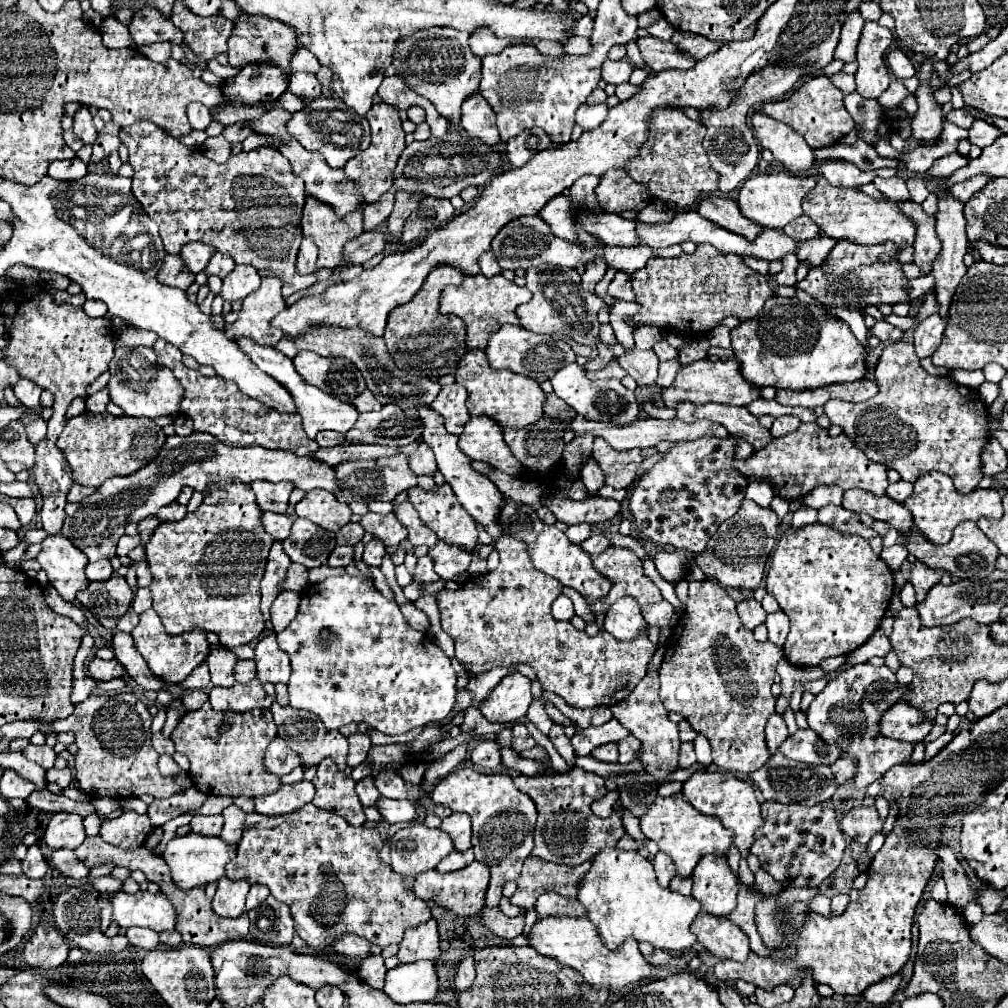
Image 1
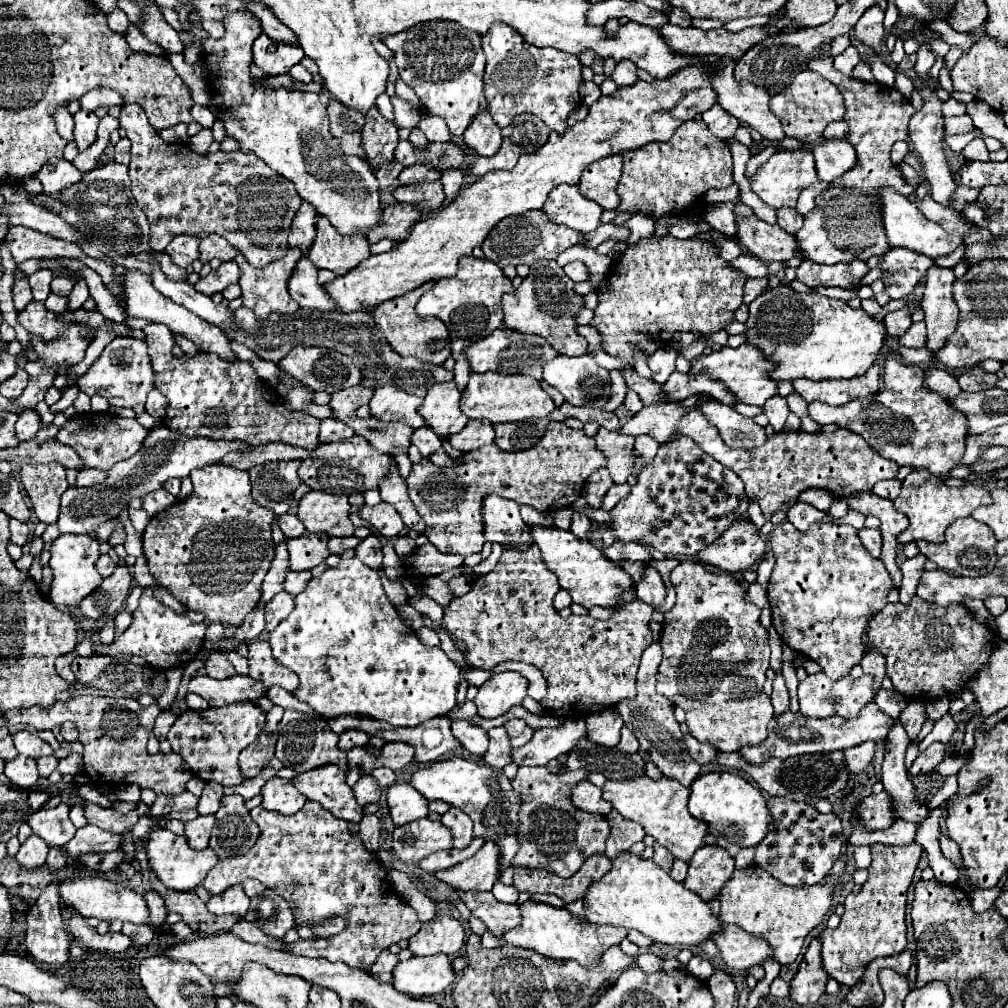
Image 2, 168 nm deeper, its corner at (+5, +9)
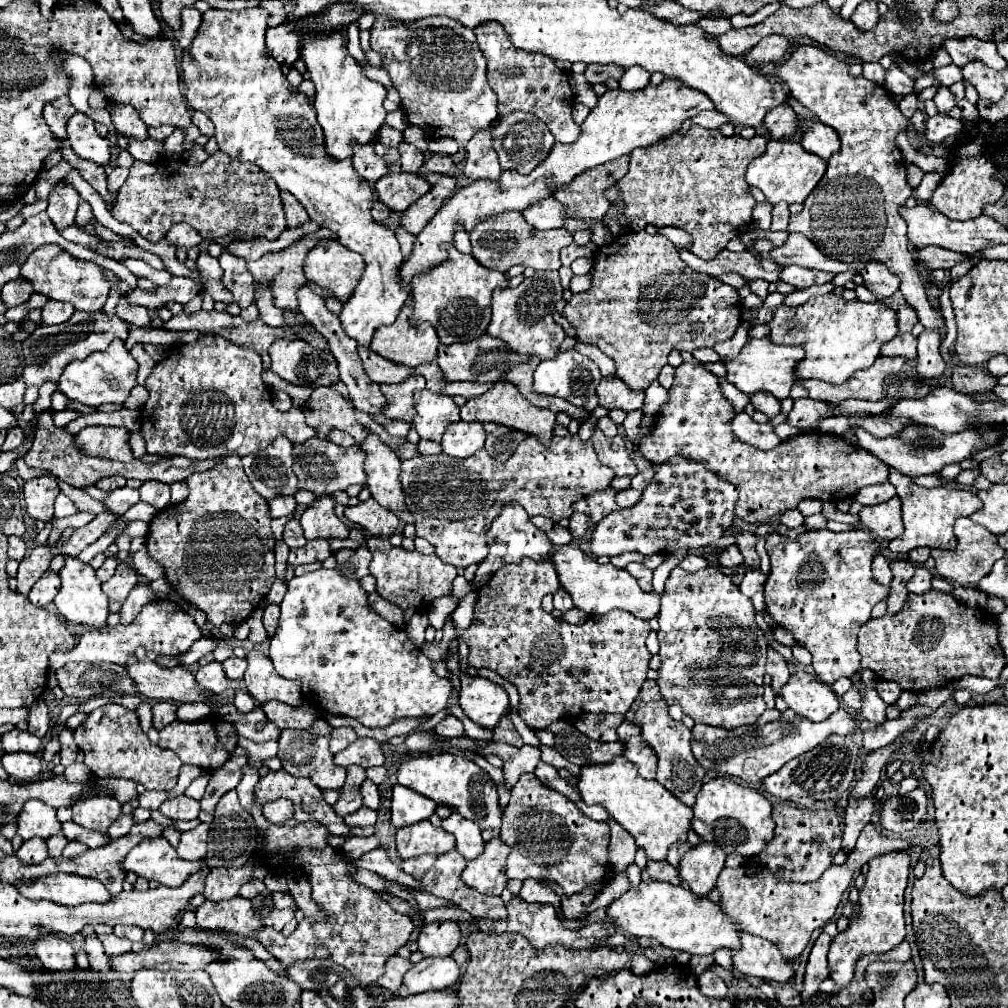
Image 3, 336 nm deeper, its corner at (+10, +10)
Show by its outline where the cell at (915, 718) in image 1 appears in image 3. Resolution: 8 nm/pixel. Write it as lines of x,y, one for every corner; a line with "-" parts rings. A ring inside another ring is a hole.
766,709
754,727
740,727
734,731
726,731
726,729
712,727
712,725
694,725
690,743
692,743
692,753
694,753
696,761
706,771
740,777
746,783
760,783
766,775
776,773
790,759
818,747
830,735
848,737
848,735
856,733
860,729
860,723
862,723
860,717
850,715
844,709
836,711
822,723
808,721
800,715
796,715
792,709
786,709
786,711

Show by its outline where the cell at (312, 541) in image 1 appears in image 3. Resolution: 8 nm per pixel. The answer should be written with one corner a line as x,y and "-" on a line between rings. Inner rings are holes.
310,539
304,547
290,549
288,565
290,567
298,567
298,565
314,563
314,561
324,561
328,555
330,555
328,541
324,541
324,539

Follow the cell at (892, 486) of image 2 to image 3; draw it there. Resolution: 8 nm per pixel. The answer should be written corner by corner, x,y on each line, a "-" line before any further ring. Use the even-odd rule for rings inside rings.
884,483
884,485
872,485
872,487
860,489
854,499
860,505
878,505
878,503
892,499
894,495
896,495
896,489
890,483

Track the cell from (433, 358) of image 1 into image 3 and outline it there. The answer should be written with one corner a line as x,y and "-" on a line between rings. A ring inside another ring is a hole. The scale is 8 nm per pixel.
412,297
400,309
398,319
392,325
378,327
372,339
372,351
378,355
408,367
428,363
436,359
438,353
438,335
430,323
412,325
408,323
412,315

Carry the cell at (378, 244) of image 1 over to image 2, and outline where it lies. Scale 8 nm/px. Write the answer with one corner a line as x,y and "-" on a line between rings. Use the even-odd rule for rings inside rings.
403,202
389,204
385,208
385,224
381,224
381,228
373,228
373,232
369,232
367,238
371,244
375,244
381,238
405,240
405,236
409,236
413,224
417,224
421,216
423,212
411,204
403,204

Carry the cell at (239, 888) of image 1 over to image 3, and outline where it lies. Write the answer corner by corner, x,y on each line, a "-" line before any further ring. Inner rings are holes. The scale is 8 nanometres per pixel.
240,895
220,903
204,901
196,911
196,919
202,929
224,929
246,937
254,937
254,933
262,927
260,919
252,913
250,901

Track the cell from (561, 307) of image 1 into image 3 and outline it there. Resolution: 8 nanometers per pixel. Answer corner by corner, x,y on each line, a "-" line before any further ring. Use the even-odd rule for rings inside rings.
536,271
516,289
496,289
492,295
492,321
488,325
488,335
500,337
512,351
522,355
536,355
544,359
556,357
562,341
566,339
564,329
552,319
554,305
562,299
562,291
558,271

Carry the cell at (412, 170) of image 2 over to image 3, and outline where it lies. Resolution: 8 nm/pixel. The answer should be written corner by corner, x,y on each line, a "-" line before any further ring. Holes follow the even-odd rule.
432,155
430,159
426,159
422,163
422,171
428,171
428,173
440,173
440,175
446,175
452,167
452,157
446,157
446,155

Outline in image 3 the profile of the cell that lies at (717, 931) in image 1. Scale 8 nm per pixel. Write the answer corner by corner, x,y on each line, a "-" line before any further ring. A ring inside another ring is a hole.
740,933
740,943
740,949
732,951
736,973
778,983
784,983
794,975
790,963
782,957
774,943
750,933

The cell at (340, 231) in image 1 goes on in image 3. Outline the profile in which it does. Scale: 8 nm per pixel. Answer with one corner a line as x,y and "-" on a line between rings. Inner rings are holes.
320,239
308,253
304,273
310,283
320,285
342,303
352,295
364,269
364,259
348,251
336,239

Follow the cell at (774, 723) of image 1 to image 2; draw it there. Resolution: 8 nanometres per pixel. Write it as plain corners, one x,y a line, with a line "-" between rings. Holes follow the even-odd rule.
777,672
775,680
773,680
771,702
773,702
775,712
787,712
787,708
789,708
789,692
787,692
787,684
785,684
785,678
781,676
781,672

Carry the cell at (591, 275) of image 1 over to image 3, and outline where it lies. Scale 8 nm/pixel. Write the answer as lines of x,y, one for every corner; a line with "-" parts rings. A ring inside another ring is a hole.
692,125
686,133
670,135
652,147
636,149
630,155
628,173
616,183
624,209
620,213
616,205
610,205
602,221
606,225
618,219
626,219
628,223
646,219
656,227
684,227
694,237
690,251
702,259
712,259
726,247
732,231
746,231
752,225
752,207
756,201
748,193
744,173
748,163
764,151
766,139
762,135
746,141
740,135
724,137
720,129
702,129
698,125

